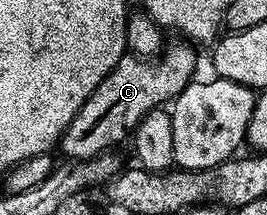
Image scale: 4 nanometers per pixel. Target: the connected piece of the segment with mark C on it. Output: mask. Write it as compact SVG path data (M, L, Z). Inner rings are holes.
M180 42L181 44L173 44L170 43L168 47L162 51L161 55L149 59L149 58L142 58L140 56L135 56L132 54L126 54L119 58L119 62L115 62L115 66L110 70L110 72L107 74L107 78L103 78L103 82L99 82L99 86L95 86L95 90L91 94L91 98L87 98L87 102L83 102L83 106L79 110L79 114L75 114L75 118L71 118L71 122L67 126L67 130L62 134L60 141L59 141L59 148L60 151L65 151L64 154L68 159L71 160L86 160L87 158L91 158L92 156L98 156L101 152L107 152L113 149L116 149L118 146L117 144L121 144L130 139L133 134L134 128L136 128L137 123L139 123L143 117L148 114L149 111L152 110L152 108L159 108L165 105L168 105L170 102L177 99L177 96L182 90L188 86L188 84L191 83L191 81L194 79L195 73L193 71L197 68L197 52L192 43L189 42Z

